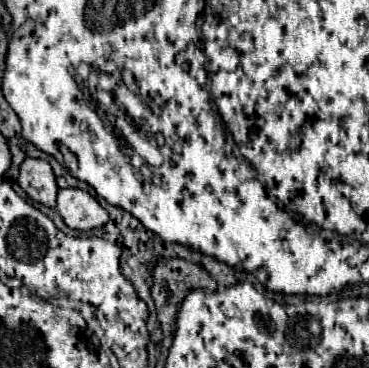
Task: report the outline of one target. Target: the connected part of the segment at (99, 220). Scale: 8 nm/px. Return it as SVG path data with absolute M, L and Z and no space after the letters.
M59 189L57 211L67 227L79 231L103 227L109 221L107 211L97 203L97 199L81 189Z

